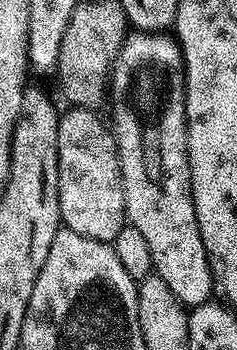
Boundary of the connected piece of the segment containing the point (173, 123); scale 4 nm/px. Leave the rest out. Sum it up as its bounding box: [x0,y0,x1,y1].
[110,30,216,308]

